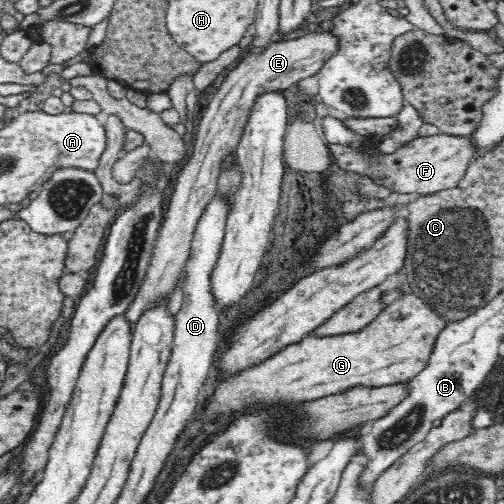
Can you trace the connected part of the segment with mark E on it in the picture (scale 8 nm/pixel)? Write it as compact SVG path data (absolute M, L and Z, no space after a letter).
M328 29L312 31L296 38L268 43L263 49L254 51L240 60L228 73L214 96L210 98L208 107L202 110L200 124L194 131L192 156L188 158L182 170L177 170L175 173L174 192L156 238L150 266L138 296L126 310L128 319L132 321L132 328L146 309L176 289L189 256L197 220L217 190L223 158L237 149L257 94L268 89L284 91L293 86L297 80L315 75L338 50L340 50L340 37L334 31Z

